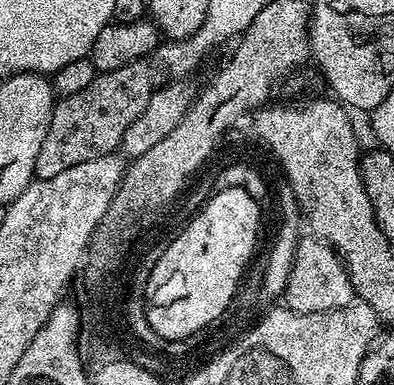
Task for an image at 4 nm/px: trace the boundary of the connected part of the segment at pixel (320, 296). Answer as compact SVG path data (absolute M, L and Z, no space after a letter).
M319 237L307 238L299 240L294 253L293 269L282 296L283 306L299 315L309 315L350 305L356 299L356 290L352 287L344 262L325 240Z

